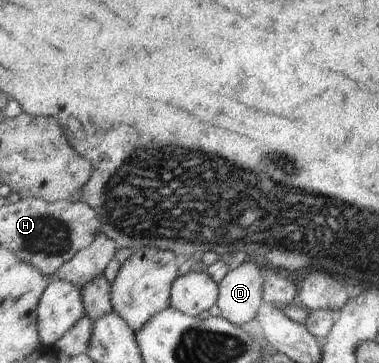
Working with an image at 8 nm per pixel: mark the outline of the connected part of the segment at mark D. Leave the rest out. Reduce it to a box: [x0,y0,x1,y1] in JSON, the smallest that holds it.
[218,263,265,326]

